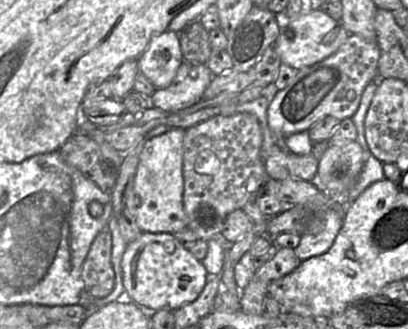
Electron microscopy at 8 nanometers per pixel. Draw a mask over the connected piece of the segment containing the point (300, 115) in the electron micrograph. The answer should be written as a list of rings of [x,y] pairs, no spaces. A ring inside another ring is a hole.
[[[350,35],[339,49],[324,60],[299,69],[291,82],[279,91],[273,91],[268,107],[271,131],[285,137],[308,131],[326,116],[342,121],[357,111],[366,86],[378,78],[380,49],[376,40]]]

